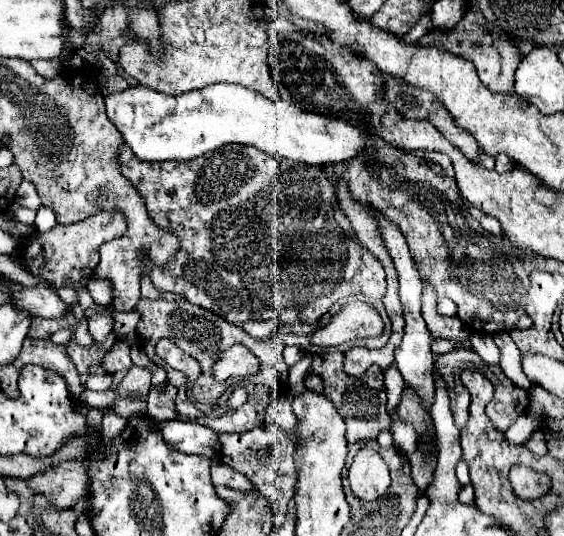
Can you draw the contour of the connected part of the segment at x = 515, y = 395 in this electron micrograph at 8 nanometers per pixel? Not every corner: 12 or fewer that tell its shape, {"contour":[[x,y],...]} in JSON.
{"contour":[[511,380],[493,382],[493,426],[505,432],[529,408],[529,394]]}

